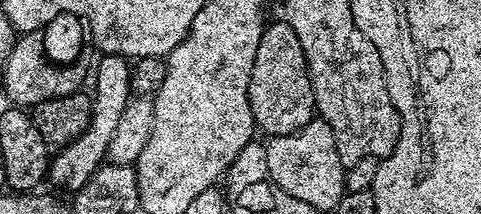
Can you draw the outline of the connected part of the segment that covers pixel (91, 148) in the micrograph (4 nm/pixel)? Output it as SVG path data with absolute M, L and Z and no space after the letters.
M108 54L100 57L99 67L94 67L93 82L95 78L95 90L93 89L93 101L91 103L91 123L76 142L70 142L62 147L59 154L50 159L49 178L57 185L64 186L68 192L79 190L87 183L89 176L97 172L99 166L104 165L109 148L109 140L113 140L113 131L117 129L117 120L121 120L121 112L125 112L127 103L133 97L131 89L132 67L128 59L118 58L116 54Z

